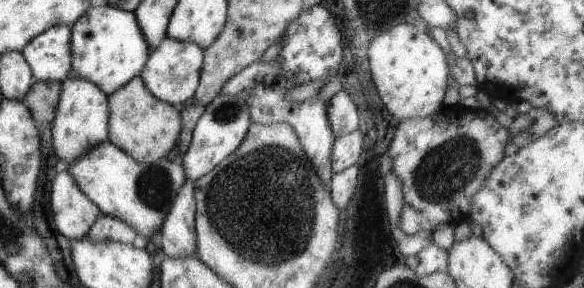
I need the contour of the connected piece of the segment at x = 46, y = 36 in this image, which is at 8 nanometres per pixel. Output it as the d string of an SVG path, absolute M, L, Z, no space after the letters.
M63 24L54 25L24 45L22 57L35 80L58 83L71 73L69 27Z

